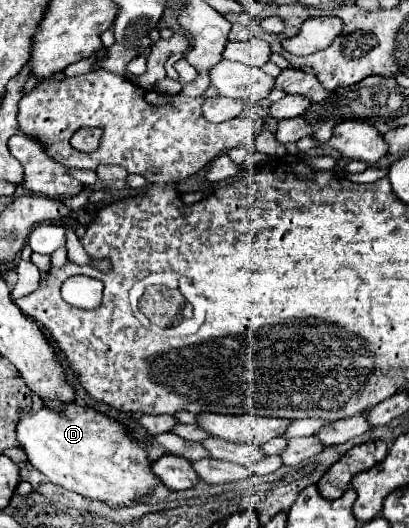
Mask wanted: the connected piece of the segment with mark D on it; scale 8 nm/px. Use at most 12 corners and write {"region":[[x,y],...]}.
{"region":[[76,403],[24,411],[28,461],[112,509],[162,483],[122,423]]}

